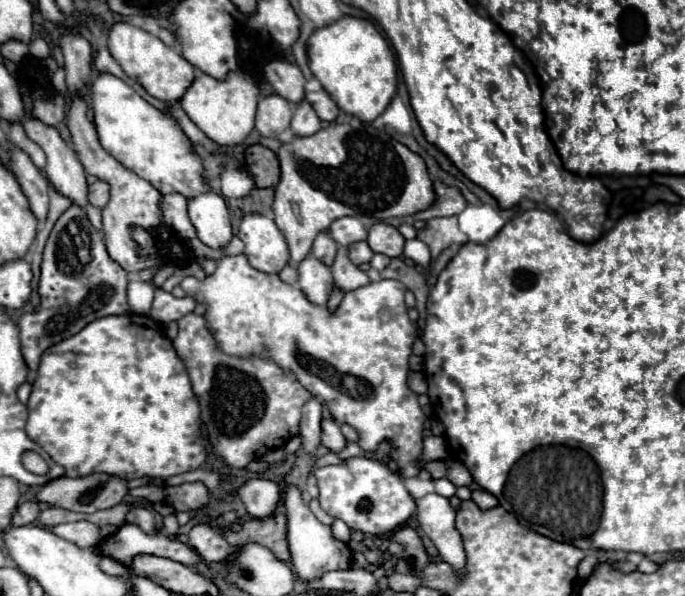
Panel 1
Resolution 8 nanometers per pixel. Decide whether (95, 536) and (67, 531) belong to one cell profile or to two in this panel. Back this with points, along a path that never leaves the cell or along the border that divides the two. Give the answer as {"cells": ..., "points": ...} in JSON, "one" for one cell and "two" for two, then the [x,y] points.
{"cells":"one","points":[[81,535]]}

